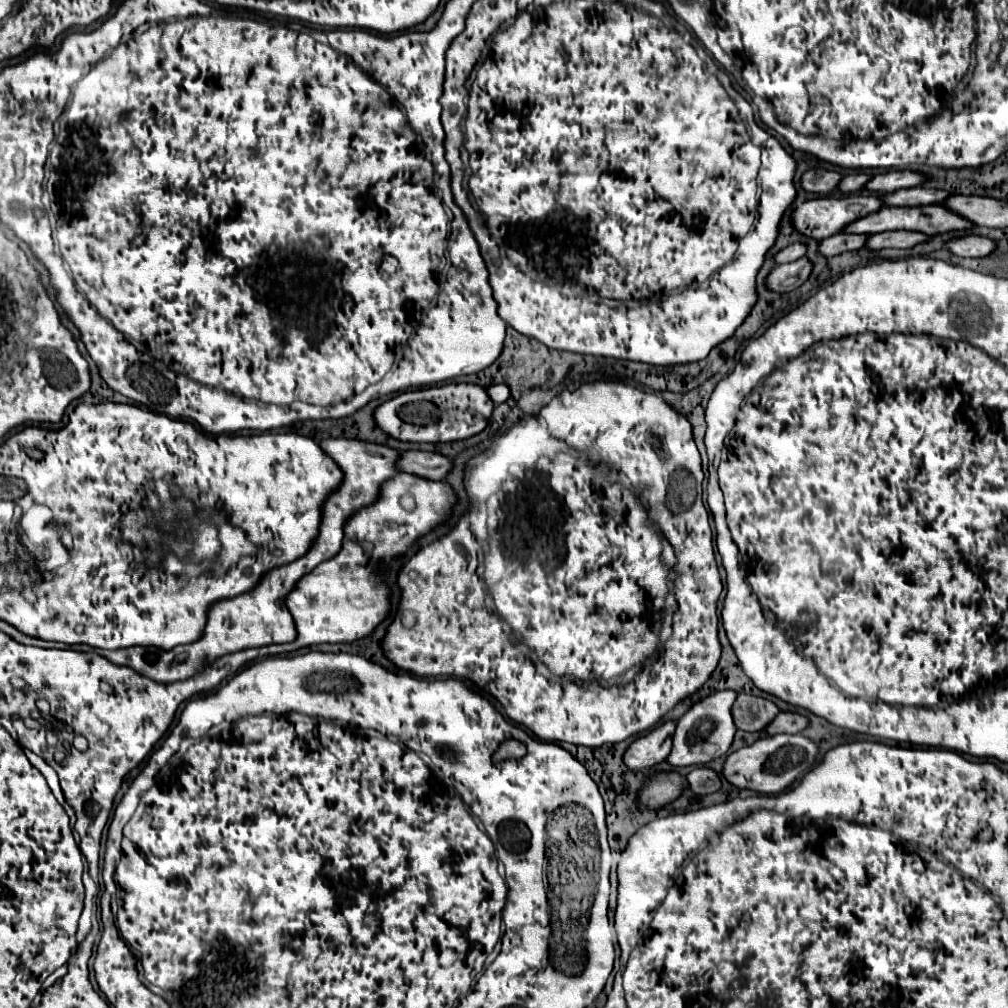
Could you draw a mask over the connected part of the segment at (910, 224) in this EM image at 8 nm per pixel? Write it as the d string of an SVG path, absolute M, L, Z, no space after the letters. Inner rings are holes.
M939 204L929 206L907 206L907 208L889 208L877 210L875 214L867 214L867 218L859 218L847 226L845 234L877 234L887 230L915 230L927 236L951 230L965 230L973 224L955 216Z

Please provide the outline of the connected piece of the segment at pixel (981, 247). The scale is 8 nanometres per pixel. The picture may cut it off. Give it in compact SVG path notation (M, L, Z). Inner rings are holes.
M965 234L961 238L951 238L947 242L947 250L961 258L983 258L995 250L995 242L985 236Z

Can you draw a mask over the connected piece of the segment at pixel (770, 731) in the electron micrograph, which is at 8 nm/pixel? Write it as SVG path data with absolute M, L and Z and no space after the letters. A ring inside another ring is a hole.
M781 712L777 718L765 728L763 736L775 736L775 734L799 734L807 726L807 718L793 712Z

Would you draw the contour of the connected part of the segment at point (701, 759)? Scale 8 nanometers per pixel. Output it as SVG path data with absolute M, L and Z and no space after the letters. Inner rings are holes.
M723 690L723 692L713 692L711 696L693 704L689 708L689 712L677 722L677 728L675 728L675 734L673 734L673 750L667 756L667 762L675 768L693 766L693 764L703 766L703 764L709 764L713 758L727 754L727 750L733 742L733 734L735 734L735 724L733 724L733 718L731 718L731 706L733 706L735 698L737 698L737 692ZM703 744L713 744L715 754L713 756L703 754Z

